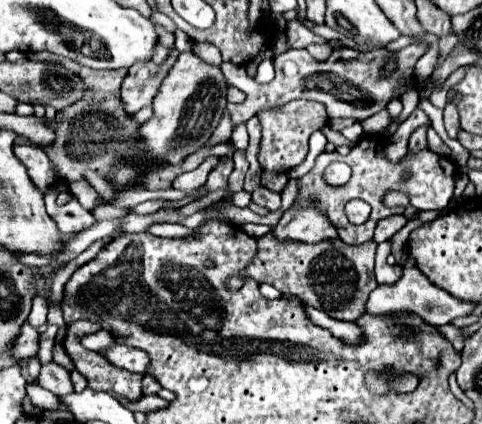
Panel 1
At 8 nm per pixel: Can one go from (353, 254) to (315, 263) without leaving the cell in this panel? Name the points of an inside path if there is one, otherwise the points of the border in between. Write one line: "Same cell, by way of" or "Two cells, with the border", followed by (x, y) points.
Same cell, by way of (338, 251)

